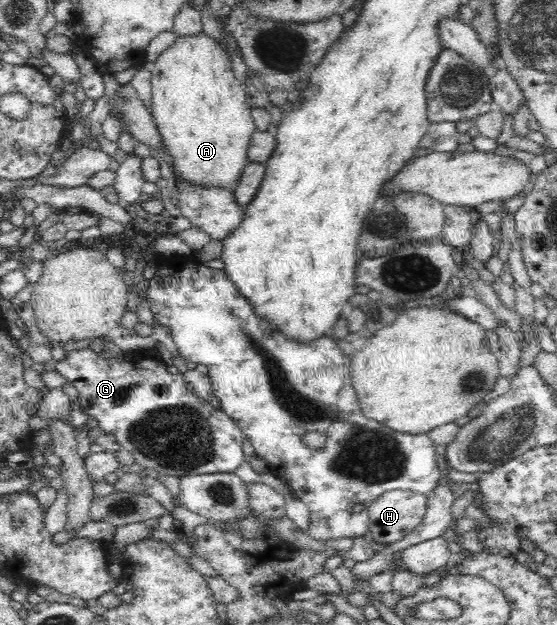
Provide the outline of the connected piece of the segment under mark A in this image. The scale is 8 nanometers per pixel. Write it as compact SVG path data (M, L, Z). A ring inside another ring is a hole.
M206 33L192 36L177 36L172 46L157 57L151 72L152 97L151 107L154 125L166 153L172 156L173 176L169 179L160 177L158 186L175 186L176 178L181 178L196 186L208 188L227 188L234 191L240 182L242 170L249 163L248 152L252 136L257 130L247 104L245 82L234 77L232 60L224 48Z

